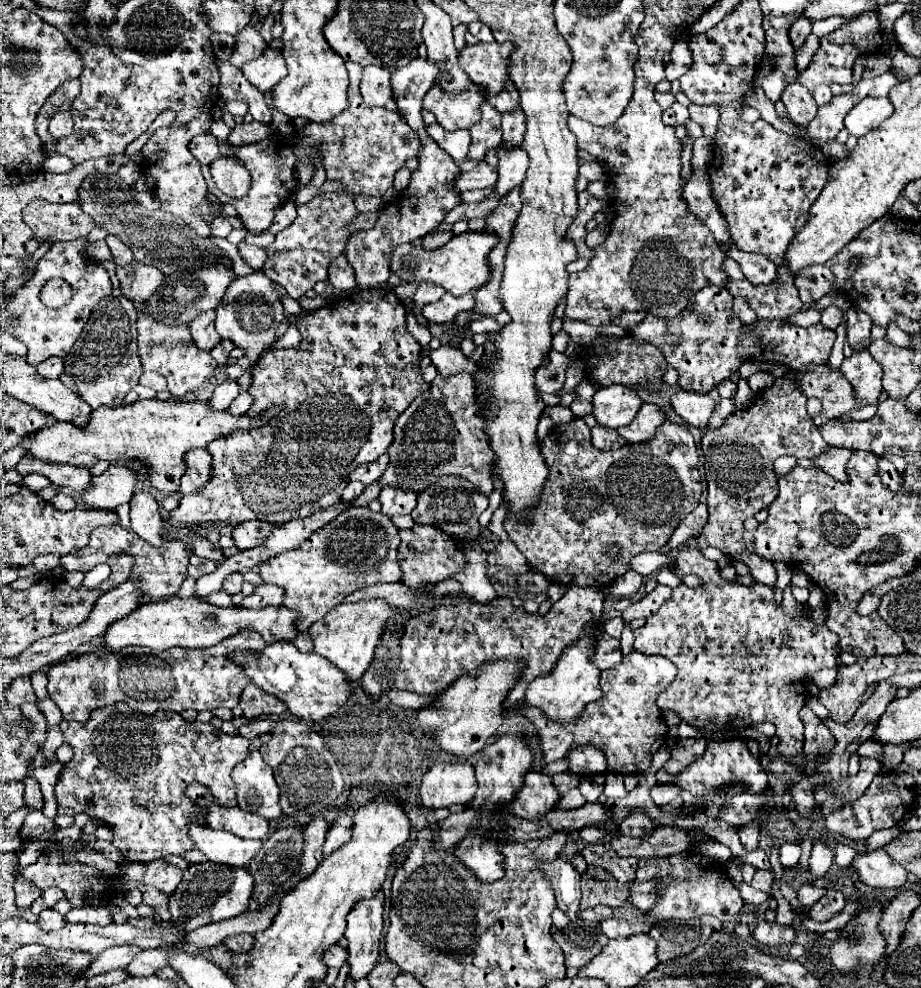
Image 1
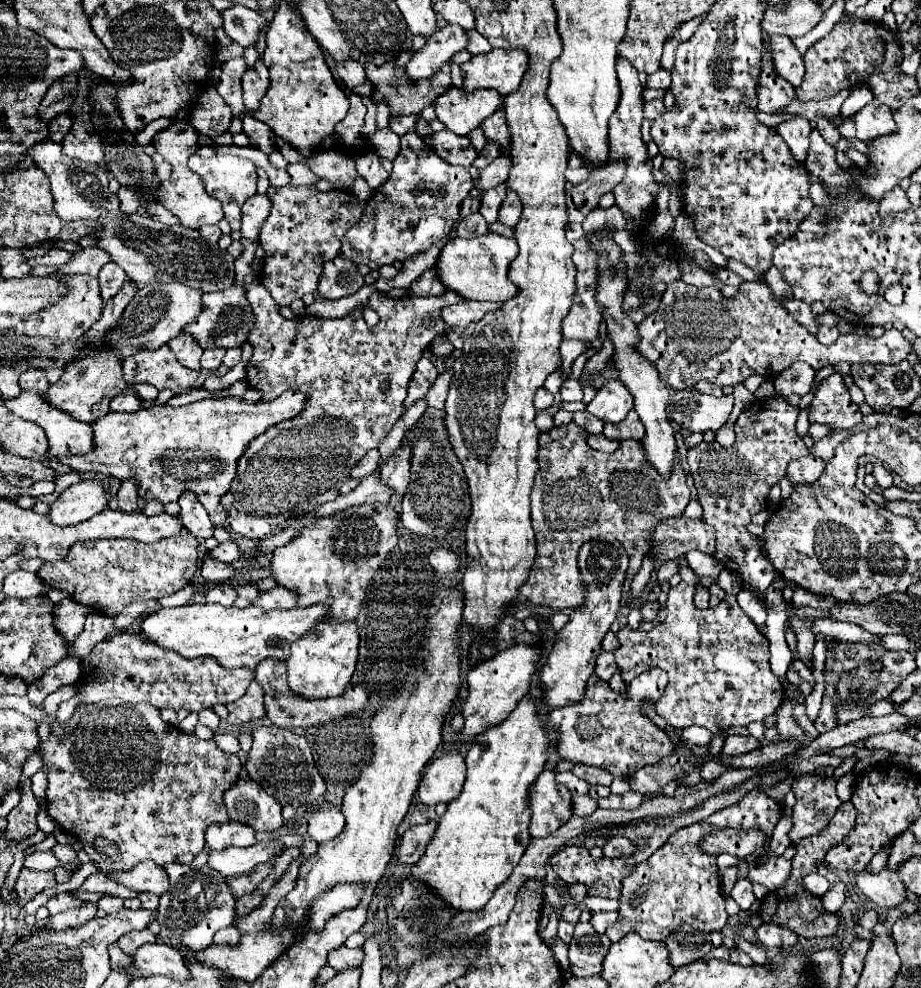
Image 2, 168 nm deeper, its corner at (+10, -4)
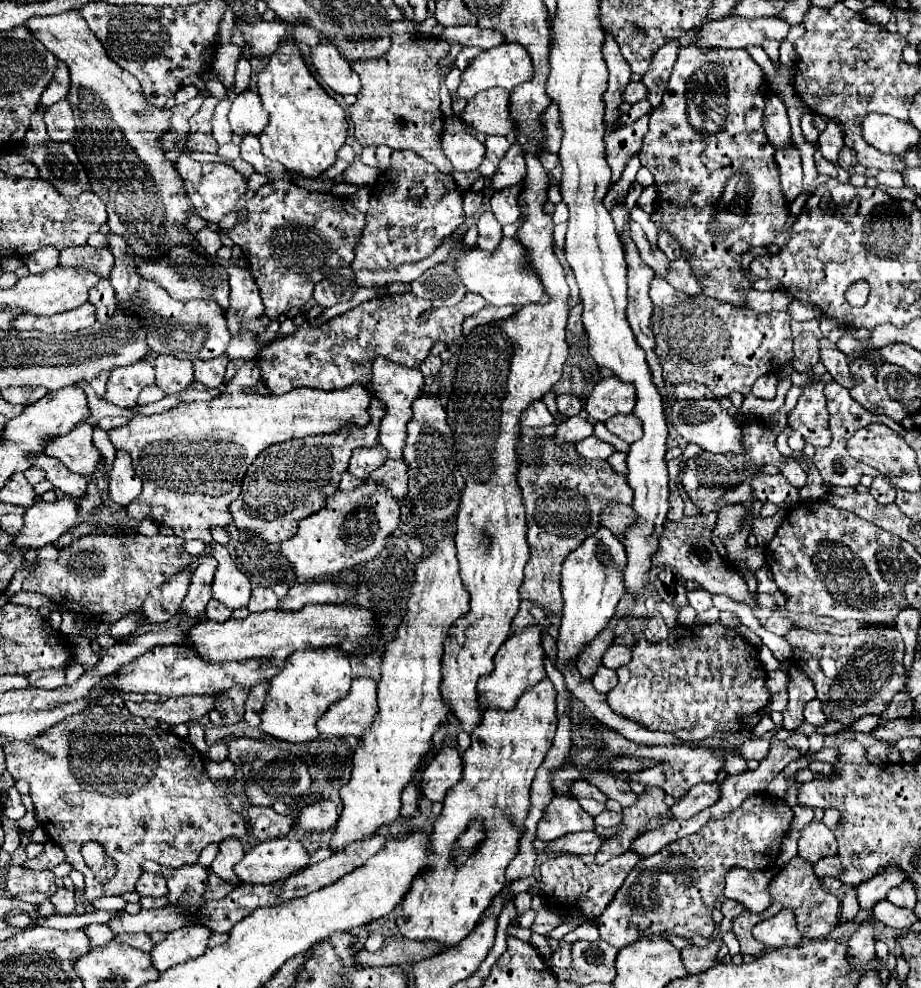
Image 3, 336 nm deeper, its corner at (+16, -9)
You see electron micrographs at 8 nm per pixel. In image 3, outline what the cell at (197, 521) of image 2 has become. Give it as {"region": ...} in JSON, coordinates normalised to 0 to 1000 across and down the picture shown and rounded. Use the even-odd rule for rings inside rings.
{"region":[[[232,550],[230,560],[231,564],[237,566],[237,576],[230,588],[230,604],[248,612],[248,616],[258,616],[269,612],[274,592],[267,586],[267,582],[256,574],[245,554]]]}

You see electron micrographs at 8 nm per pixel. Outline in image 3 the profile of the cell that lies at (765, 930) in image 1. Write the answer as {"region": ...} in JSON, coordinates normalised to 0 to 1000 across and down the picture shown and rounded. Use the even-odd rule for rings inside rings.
{"region":[[[856,920],[847,922],[838,930],[832,930],[832,932],[825,932],[823,936],[819,936],[817,946],[821,952],[830,954],[832,961],[864,959],[871,954],[869,942],[864,940],[864,932],[862,932],[860,924],[856,924]]]}

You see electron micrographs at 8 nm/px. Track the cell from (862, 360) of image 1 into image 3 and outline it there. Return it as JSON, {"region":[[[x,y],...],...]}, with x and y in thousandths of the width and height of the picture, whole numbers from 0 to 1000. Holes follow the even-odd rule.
{"region":[[[886,386],[873,392],[866,410],[856,420],[856,430],[871,438],[873,446],[884,452],[897,452],[903,444],[899,434],[899,412],[895,402],[895,386]]]}

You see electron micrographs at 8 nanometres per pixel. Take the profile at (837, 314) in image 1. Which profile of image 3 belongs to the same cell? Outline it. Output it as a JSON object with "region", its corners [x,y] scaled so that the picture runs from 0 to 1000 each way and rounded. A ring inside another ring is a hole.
{"region":[[[890,333],[893,335],[893,343],[890,343],[890,363],[897,371],[897,376],[906,382],[906,386],[910,386],[914,392],[923,394],[927,390],[923,378],[921,378],[921,361],[899,343],[899,337],[903,333]]]}

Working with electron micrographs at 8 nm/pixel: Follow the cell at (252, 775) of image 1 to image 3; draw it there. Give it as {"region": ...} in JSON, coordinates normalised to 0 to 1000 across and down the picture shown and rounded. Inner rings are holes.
{"region":[[[269,817],[269,835],[280,851],[289,851],[308,847],[317,839],[317,829],[291,817]]]}

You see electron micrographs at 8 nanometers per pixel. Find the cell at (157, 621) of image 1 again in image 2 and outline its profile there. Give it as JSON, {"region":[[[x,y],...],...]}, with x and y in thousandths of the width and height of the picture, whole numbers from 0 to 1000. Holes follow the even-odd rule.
{"region":[[[204,611],[195,615],[174,615],[154,628],[154,642],[165,646],[172,654],[189,658],[202,666],[230,664],[243,676],[274,676],[287,666],[311,668],[315,652],[337,640],[343,632],[354,628],[358,619],[354,613],[343,611],[317,617],[284,617],[269,615],[241,615],[239,611]]]}

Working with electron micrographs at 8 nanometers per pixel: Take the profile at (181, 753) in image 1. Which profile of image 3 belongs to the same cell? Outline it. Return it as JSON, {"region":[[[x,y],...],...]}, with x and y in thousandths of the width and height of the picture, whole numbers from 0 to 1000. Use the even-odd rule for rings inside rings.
{"region":[[[128,714],[93,716],[93,720],[72,726],[33,751],[16,750],[7,754],[4,762],[13,786],[33,793],[33,807],[37,811],[41,833],[54,849],[69,859],[78,878],[91,884],[93,912],[145,902],[156,871],[169,871],[178,878],[211,876],[224,855],[239,853],[248,845],[263,849],[269,839],[265,827],[248,813],[250,793],[224,784],[217,762],[204,749],[181,738],[161,737],[154,726],[148,726]],[[93,851],[113,855],[128,876],[128,890],[115,894],[104,892],[87,865],[87,857]]]}

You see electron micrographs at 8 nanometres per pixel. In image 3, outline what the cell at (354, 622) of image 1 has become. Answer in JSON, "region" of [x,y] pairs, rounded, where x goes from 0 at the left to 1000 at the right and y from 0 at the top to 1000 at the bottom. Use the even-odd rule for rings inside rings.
{"region":[[[352,655],[317,661],[308,671],[306,679],[293,689],[293,697],[284,720],[282,734],[284,742],[317,752],[334,752],[343,748],[345,746],[343,728],[360,712],[374,707],[374,701],[380,699],[380,689],[382,689],[380,665],[371,657]]]}

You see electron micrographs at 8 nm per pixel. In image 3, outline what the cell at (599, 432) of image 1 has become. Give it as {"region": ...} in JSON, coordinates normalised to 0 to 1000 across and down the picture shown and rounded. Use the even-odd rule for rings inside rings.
{"region":[[[645,440],[628,446],[625,454],[636,465],[660,465],[667,459],[667,452],[662,448],[656,448],[649,442],[645,442]]]}

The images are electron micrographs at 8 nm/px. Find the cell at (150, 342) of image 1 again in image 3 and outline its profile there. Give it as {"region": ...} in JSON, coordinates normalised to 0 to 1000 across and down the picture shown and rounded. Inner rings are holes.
{"region":[[[159,363],[150,365],[145,369],[128,371],[117,382],[115,406],[124,408],[128,412],[143,412],[143,410],[148,410],[150,398],[156,392],[163,392],[167,388],[169,388],[167,369]]]}

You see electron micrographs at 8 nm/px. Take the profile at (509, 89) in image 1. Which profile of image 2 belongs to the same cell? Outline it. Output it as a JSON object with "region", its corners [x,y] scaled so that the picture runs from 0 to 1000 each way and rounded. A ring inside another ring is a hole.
{"region":[[[541,109],[541,113],[536,113],[536,117],[530,117],[523,123],[523,132],[530,144],[539,144],[541,150],[545,150],[545,154],[549,154],[549,146],[554,146],[554,134],[549,130],[549,119],[545,109]]]}

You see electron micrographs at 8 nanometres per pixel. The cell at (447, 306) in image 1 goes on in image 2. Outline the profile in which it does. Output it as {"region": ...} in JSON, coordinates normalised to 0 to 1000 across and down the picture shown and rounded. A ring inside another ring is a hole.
{"region":[[[506,304],[495,310],[486,310],[480,314],[480,322],[486,330],[497,330],[499,334],[506,332],[510,326],[523,324],[523,320],[532,314],[541,314],[541,306],[517,306],[517,304]]]}

